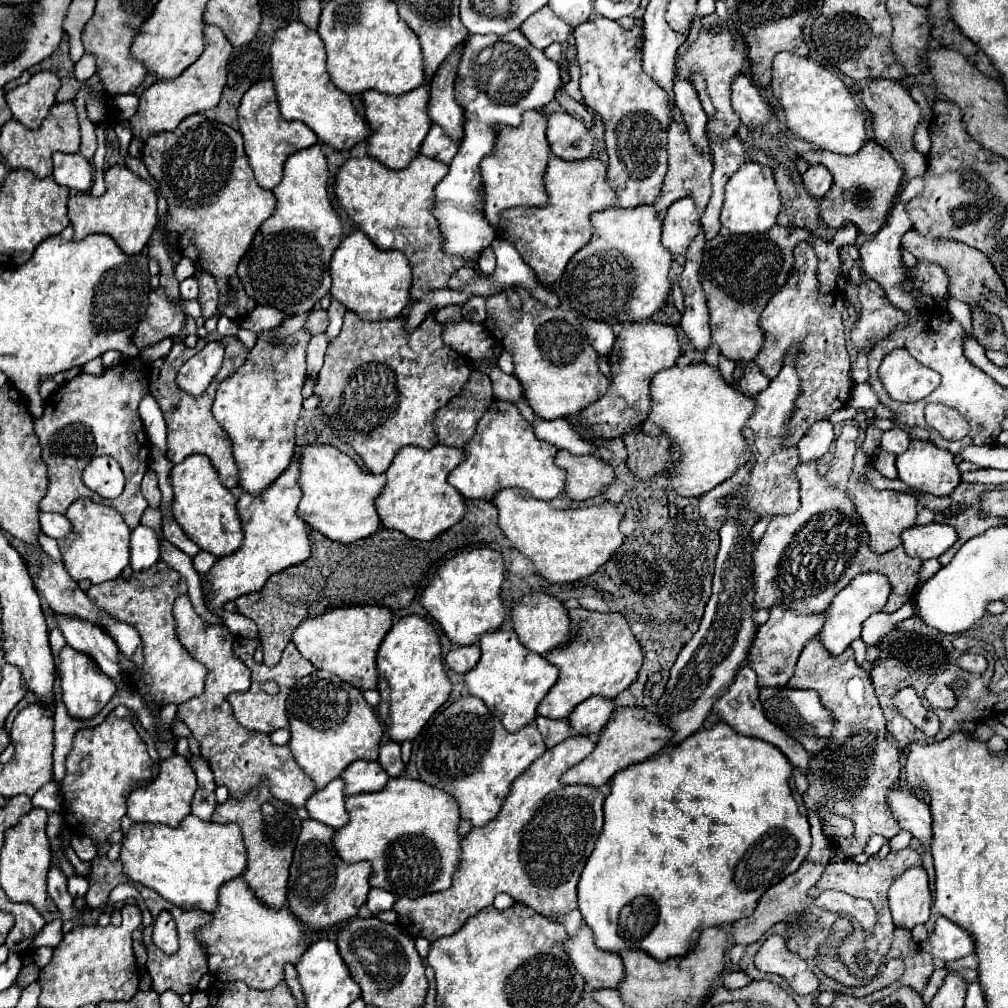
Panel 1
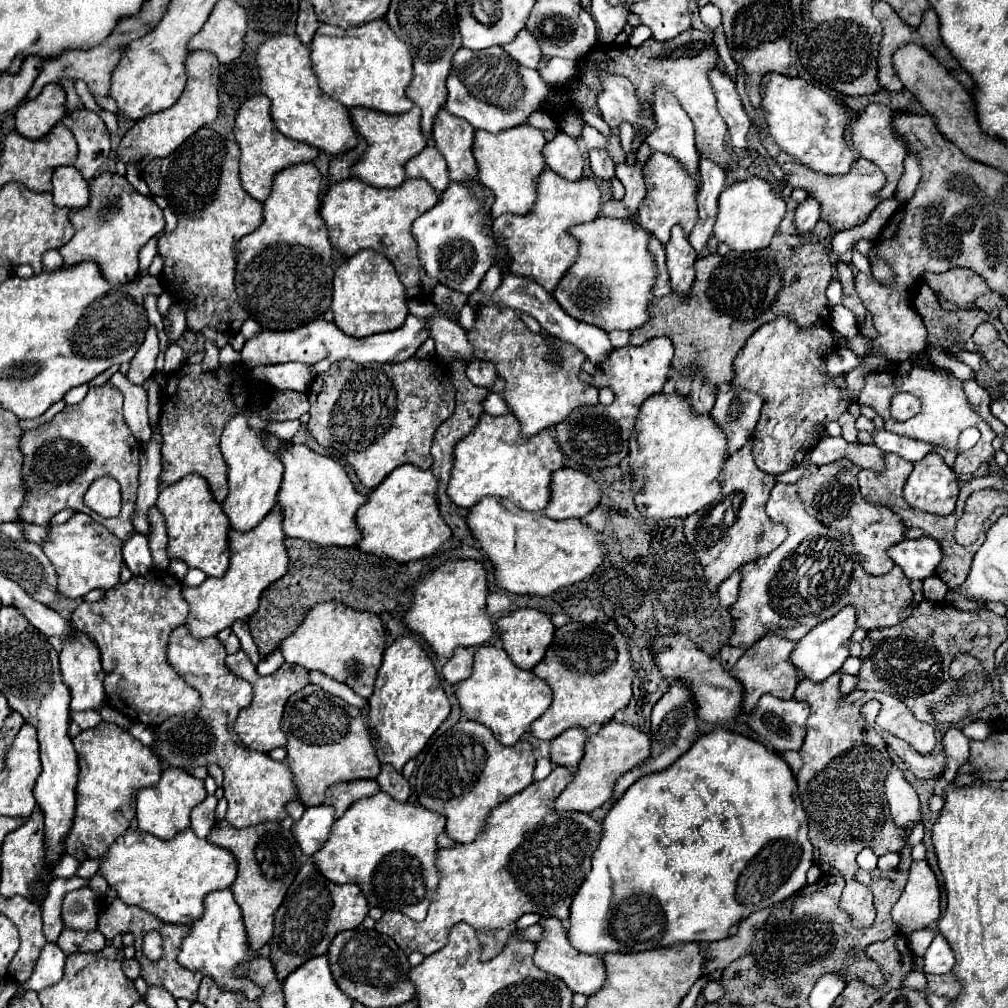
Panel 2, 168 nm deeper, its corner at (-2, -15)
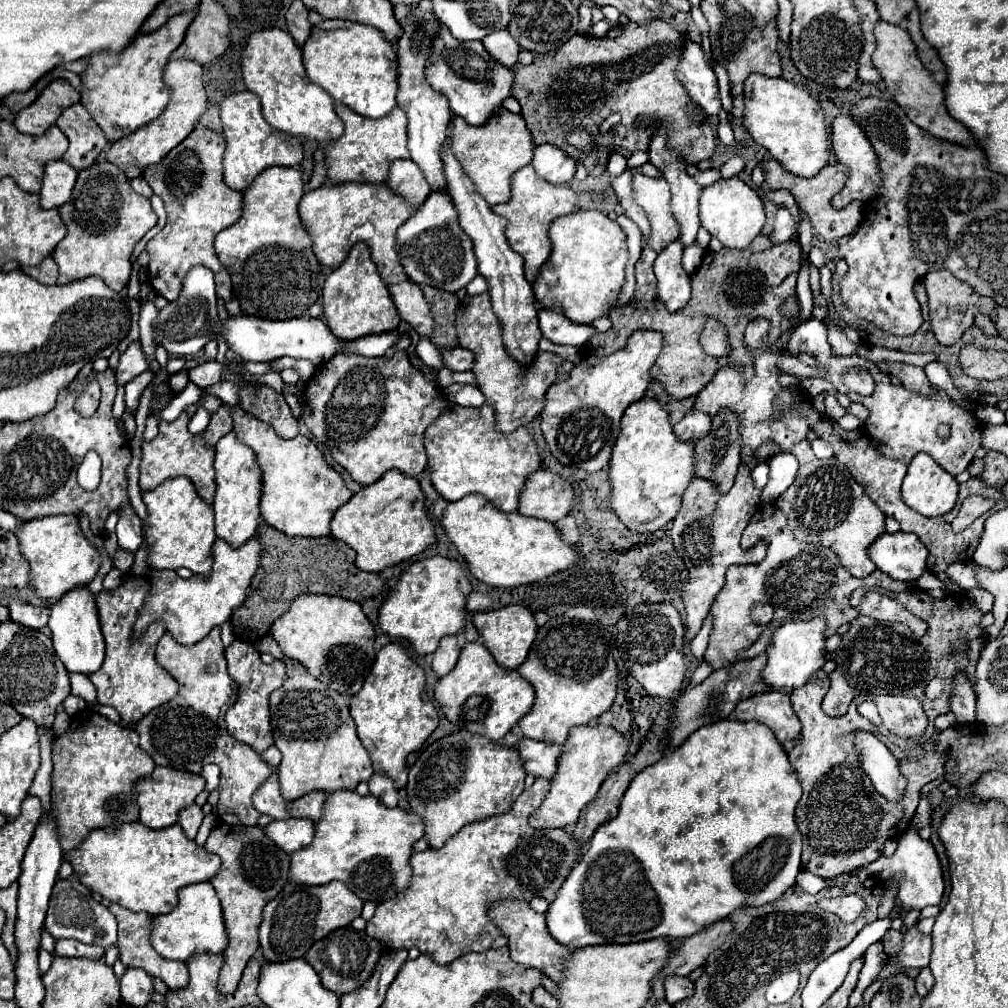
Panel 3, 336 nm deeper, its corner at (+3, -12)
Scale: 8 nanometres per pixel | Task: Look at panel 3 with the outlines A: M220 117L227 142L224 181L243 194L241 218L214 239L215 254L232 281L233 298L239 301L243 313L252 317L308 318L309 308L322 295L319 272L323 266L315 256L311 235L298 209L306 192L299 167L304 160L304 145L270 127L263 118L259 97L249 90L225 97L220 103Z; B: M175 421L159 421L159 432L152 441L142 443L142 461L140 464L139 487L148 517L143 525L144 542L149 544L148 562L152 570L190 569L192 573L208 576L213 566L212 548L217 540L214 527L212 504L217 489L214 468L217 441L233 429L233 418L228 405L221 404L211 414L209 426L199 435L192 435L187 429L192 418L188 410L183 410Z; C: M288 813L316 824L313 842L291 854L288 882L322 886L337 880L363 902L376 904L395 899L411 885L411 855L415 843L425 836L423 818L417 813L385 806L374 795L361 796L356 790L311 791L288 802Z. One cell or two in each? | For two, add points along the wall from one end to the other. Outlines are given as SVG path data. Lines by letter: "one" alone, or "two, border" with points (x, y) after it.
A: two, border (298, 167), (269, 166), (242, 192)
B: two, border (143, 492), (150, 490), (169, 477), (183, 475), (190, 480), (195, 491), (211, 504)
C: two, border (330, 792), (326, 797), (321, 816), (316, 823)

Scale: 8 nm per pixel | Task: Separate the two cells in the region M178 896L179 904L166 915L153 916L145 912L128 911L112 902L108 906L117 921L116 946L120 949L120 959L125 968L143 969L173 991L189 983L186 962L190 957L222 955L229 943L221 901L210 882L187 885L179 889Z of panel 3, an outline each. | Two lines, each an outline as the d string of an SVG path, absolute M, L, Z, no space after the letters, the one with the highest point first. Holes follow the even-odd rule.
M210 882L194 883L179 889L179 904L166 915L154 916L150 941L155 952L165 959L187 962L190 957L213 954L222 955L229 939L221 901Z
M110 903L109 911L118 925L117 944L120 949L120 959L125 968L143 969L149 975L160 979L167 985L169 990L178 991L189 983L189 972L186 962L165 959L161 954L155 952L150 941L150 934L153 929L154 916L145 912L128 911L116 903Z

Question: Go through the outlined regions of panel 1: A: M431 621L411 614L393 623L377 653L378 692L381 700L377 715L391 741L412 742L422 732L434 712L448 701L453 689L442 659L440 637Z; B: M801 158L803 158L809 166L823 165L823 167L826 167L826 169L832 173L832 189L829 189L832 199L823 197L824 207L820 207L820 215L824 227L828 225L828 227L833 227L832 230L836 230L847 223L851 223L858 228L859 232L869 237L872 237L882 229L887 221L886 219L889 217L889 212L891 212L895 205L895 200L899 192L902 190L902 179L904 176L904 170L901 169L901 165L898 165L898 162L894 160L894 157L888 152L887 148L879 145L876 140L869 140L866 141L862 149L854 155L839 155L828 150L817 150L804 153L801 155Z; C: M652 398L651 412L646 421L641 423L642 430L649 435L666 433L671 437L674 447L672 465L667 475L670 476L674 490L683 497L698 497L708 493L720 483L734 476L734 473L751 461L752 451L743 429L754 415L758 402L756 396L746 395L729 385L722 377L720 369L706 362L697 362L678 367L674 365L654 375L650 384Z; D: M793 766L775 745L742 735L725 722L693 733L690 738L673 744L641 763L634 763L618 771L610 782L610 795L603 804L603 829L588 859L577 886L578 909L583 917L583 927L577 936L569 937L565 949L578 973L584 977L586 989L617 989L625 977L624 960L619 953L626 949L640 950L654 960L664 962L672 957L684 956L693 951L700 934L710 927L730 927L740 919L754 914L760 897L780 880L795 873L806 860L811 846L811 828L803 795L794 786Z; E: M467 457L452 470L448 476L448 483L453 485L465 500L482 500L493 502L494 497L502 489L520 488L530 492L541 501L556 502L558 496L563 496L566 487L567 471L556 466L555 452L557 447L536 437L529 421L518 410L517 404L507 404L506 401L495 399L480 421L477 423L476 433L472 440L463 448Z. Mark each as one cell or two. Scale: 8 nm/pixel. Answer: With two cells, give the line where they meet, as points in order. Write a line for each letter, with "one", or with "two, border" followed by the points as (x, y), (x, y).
A: one
B: one
C: one
D: two, border (584, 923), (591, 930), (594, 941), (598, 946), (603, 950), (618, 953)
E: one

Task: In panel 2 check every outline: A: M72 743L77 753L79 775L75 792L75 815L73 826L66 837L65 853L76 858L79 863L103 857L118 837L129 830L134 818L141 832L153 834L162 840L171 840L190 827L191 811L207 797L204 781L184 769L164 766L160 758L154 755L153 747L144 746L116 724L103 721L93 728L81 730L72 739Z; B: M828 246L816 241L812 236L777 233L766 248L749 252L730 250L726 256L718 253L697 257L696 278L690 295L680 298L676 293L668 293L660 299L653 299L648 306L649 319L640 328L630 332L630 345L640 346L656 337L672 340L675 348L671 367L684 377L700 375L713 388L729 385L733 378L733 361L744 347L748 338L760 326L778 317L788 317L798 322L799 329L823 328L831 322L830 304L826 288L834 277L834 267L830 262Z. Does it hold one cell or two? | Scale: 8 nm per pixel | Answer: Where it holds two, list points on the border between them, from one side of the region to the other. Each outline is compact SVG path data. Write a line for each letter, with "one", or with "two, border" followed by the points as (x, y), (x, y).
A: two, border (164, 766), (156, 783), (142, 788), (136, 794), (134, 800), (135, 817)
B: one

